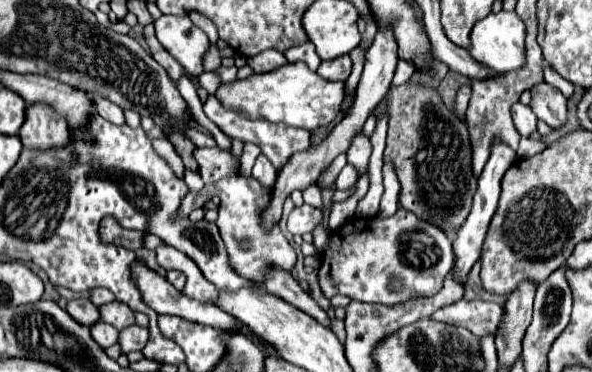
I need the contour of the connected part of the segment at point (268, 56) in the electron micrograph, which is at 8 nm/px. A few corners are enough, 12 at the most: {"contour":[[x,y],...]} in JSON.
{"contour":[[275,49],[249,57],[255,73],[267,73],[287,59]]}

